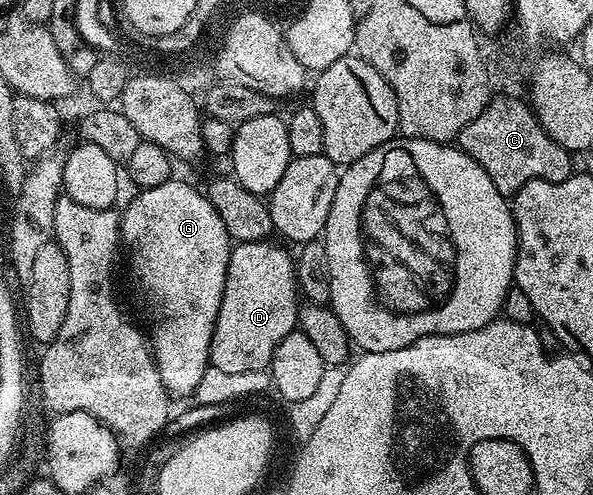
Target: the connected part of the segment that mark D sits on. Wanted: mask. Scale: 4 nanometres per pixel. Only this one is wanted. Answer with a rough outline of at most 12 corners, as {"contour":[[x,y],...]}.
{"contour":[[283,244],[232,250],[210,365],[267,370],[297,328]]}

